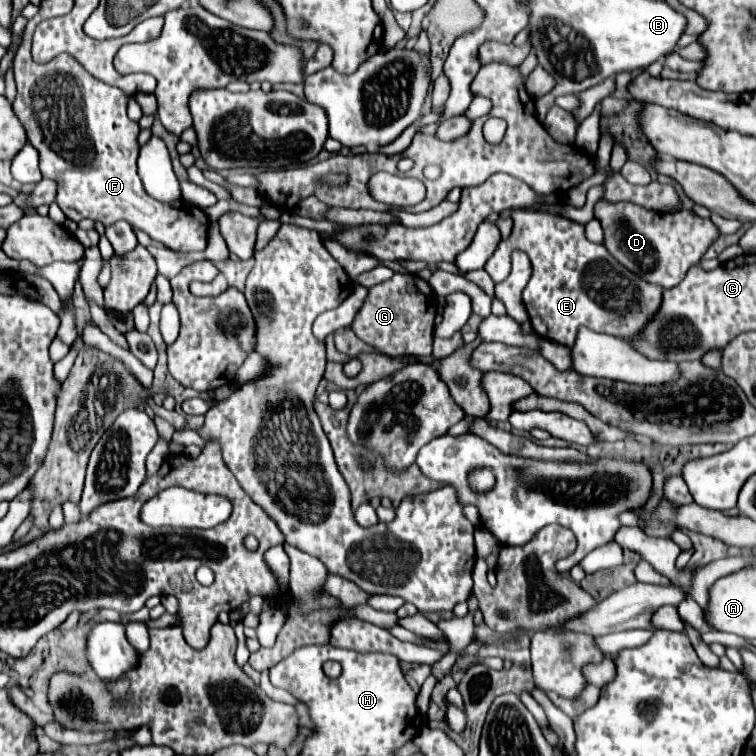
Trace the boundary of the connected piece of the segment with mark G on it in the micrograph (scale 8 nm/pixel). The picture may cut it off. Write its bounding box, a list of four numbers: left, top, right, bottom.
[352,274,436,358]

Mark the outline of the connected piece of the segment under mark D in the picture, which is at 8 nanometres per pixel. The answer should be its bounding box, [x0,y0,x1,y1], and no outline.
[594,200,720,290]

